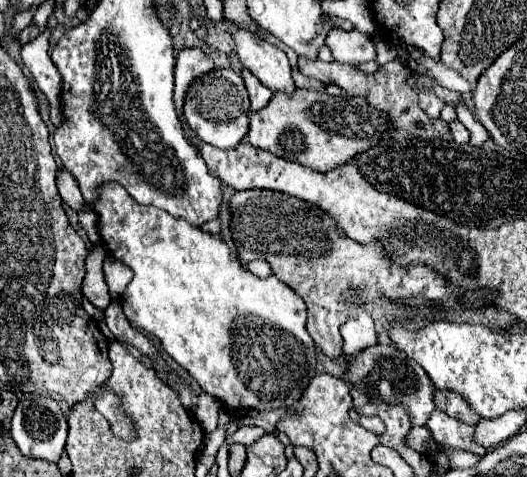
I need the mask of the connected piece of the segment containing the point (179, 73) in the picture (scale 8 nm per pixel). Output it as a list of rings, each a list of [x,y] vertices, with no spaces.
[[[201,47],[179,49],[177,65],[175,65],[175,97],[173,97],[179,115],[181,115],[181,97],[185,97],[185,89],[189,81],[201,77],[201,73],[209,73],[213,67],[215,67],[213,59],[205,55]]]

